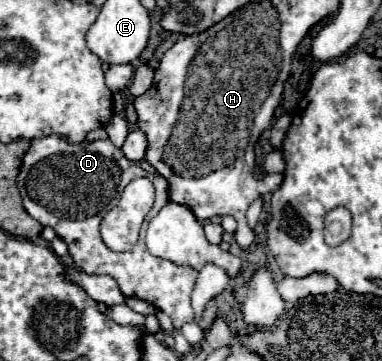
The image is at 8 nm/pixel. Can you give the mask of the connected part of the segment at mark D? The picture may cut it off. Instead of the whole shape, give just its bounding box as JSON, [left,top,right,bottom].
[18,135,198,329]

